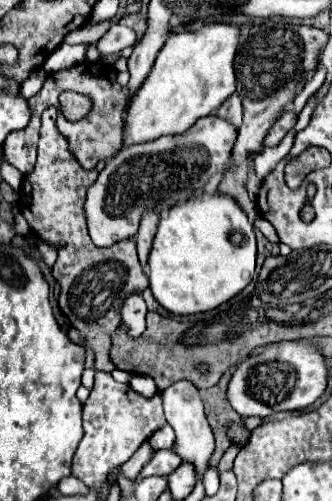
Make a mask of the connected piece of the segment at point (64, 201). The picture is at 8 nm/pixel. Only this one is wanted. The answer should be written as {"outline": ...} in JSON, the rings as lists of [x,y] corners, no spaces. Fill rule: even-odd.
{"outline":[[[47,108],[41,116],[41,132],[39,132],[39,144],[37,144],[37,164],[35,164],[35,170],[25,176],[25,184],[23,184],[21,190],[23,195],[20,195],[19,198],[21,214],[25,216],[31,230],[39,238],[57,246],[59,258],[53,266],[53,276],[61,286],[59,308],[69,318],[71,326],[77,328],[81,332],[81,336],[87,340],[87,344],[93,348],[95,370],[113,372],[115,364],[109,360],[109,348],[111,348],[111,332],[115,332],[115,328],[121,322],[121,316],[119,316],[121,304],[127,296],[131,296],[135,292],[141,294],[149,286],[149,280],[147,280],[147,276],[145,276],[145,272],[143,272],[143,268],[137,260],[137,248],[135,248],[133,240],[117,242],[111,248],[95,248],[95,244],[91,244],[91,238],[87,234],[87,220],[83,216],[83,200],[85,200],[87,188],[97,180],[97,170],[85,170],[77,162],[77,158],[69,150],[69,142],[59,134],[55,120],[57,120],[57,108]]]}

